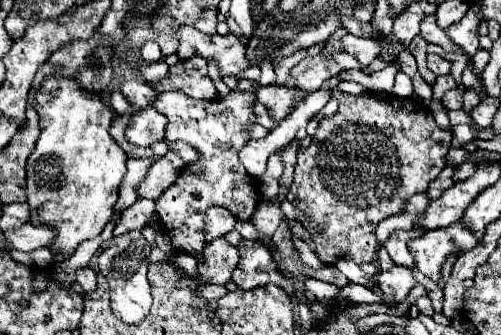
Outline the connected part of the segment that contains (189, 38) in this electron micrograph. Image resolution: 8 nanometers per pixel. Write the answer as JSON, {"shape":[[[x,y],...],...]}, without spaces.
{"shape":[[[181,26],[177,40],[179,40],[179,48],[177,48],[179,60],[187,60],[193,56],[205,58],[207,62],[215,60],[223,76],[241,74],[247,68],[245,38],[241,42],[233,34],[207,36],[191,26]]]}

